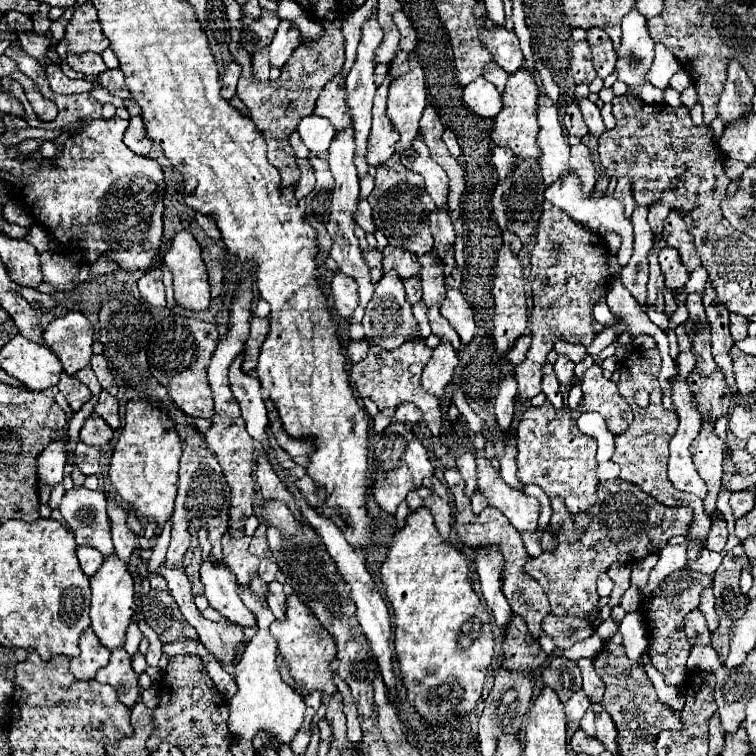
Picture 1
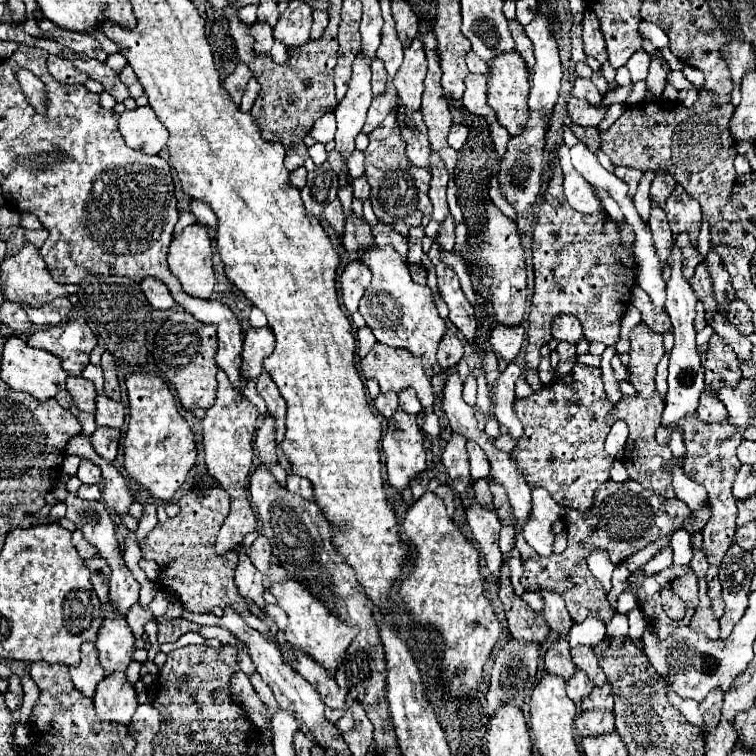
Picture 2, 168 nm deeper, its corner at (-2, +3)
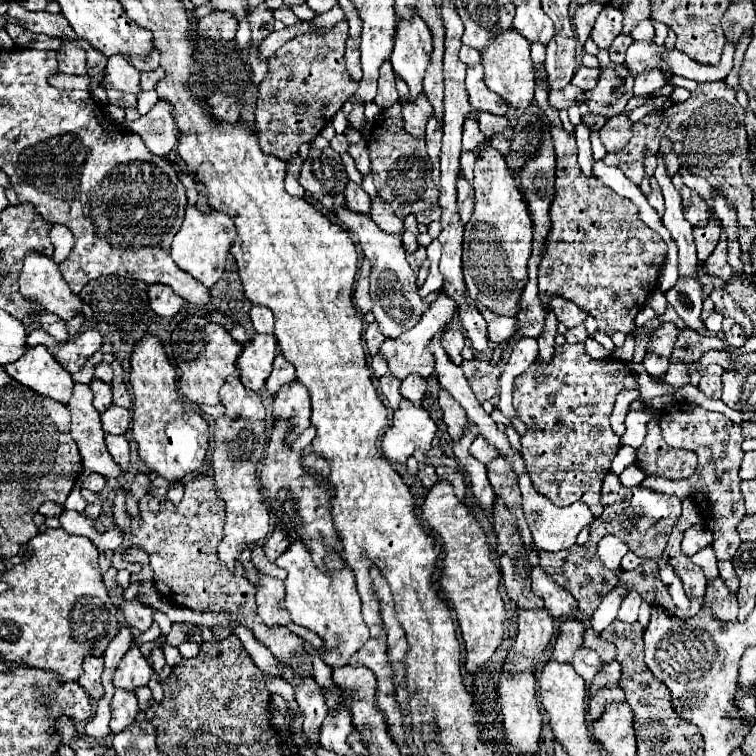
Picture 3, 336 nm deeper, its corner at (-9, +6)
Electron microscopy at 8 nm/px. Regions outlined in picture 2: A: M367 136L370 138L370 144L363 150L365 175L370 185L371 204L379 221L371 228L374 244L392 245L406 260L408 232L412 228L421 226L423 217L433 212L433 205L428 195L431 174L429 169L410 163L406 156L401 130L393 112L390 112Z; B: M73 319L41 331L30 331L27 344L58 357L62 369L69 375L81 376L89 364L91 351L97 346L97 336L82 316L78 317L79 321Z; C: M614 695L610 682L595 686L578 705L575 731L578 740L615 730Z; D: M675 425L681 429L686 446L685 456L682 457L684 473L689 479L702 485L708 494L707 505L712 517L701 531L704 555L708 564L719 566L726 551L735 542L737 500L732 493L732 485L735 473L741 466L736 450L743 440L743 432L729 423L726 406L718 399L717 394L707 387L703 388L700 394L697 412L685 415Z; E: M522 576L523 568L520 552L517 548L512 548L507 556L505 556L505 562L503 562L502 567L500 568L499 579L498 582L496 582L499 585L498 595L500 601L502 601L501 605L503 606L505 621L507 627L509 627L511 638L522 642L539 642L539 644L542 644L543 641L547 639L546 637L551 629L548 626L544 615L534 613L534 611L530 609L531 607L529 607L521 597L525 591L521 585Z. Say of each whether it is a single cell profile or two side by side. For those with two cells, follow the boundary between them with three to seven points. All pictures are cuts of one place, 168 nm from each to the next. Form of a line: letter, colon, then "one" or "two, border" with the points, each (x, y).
A: two, border (379, 222), (390, 224), (406, 238)
B: one
C: two, border (580, 710), (599, 707), (612, 710)
D: two, border (697, 411), (705, 421), (728, 420)
E: two, border (505, 561), (510, 568), (512, 588), (520, 596)

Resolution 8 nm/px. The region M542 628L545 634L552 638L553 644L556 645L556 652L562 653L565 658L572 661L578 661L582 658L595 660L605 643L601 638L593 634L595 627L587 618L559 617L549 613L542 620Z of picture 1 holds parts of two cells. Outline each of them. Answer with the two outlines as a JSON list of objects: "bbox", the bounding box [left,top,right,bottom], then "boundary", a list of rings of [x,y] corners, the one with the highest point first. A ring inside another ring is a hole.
[{"bbox":[542,613,595,653],"boundary":[[[550,613],[542,620],[542,628],[552,638],[558,653],[588,639],[595,629],[587,618],[559,617]]]},{"bbox":[562,635,604,661],"boundary":[[[597,635],[589,636],[588,639],[577,642],[571,648],[563,650],[562,655],[568,660],[578,661],[582,658],[587,658],[590,660],[595,660],[600,654],[601,649],[604,646],[604,641],[601,640]]]}]

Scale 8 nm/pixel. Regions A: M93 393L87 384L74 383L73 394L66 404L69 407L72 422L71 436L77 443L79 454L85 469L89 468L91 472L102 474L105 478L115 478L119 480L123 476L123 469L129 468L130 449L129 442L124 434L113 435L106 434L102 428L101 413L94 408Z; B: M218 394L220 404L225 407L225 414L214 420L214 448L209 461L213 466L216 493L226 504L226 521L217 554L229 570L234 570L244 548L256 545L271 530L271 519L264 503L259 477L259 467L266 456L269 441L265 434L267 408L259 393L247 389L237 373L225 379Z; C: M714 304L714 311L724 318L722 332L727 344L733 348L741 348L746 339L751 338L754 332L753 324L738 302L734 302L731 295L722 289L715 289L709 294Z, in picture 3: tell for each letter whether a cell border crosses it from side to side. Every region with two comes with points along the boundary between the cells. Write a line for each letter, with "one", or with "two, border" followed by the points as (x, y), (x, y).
A: two, border (106, 434), (106, 449), (112, 459), (122, 469)
B: one
C: two, border (724, 319), (732, 319), (743, 330), (746, 338)

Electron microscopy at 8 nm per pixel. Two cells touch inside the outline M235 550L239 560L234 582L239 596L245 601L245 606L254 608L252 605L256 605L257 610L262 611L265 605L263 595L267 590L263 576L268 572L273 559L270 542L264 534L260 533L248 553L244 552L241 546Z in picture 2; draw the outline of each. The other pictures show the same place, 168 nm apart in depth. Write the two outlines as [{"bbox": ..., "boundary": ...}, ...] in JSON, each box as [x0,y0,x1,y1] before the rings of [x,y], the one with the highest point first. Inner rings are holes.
[{"bbox":[248,533,273,575],"boundary":[[[260,533],[259,537],[254,540],[254,543],[250,546],[248,554],[254,568],[265,575],[270,568],[273,555],[270,542],[268,542],[268,539],[264,534]]]},{"bbox":[234,546,267,611],"boundary":[[[239,546],[235,549],[238,553],[238,566],[235,569],[234,582],[237,587],[239,596],[242,596],[245,601],[245,606],[254,608],[252,605],[258,607],[258,611],[264,609],[265,600],[264,593],[267,588],[263,582],[263,574],[254,568],[249,554],[244,552],[244,549]]]}]

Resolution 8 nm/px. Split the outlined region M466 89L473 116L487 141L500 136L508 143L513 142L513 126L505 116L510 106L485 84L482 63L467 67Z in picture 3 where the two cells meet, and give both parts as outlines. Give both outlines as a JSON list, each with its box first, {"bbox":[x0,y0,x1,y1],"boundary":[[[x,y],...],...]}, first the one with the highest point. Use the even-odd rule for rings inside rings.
[{"bbox":[466,63,509,115],"boundary":[[[482,63],[471,65],[466,70],[466,89],[469,105],[472,111],[489,112],[494,115],[505,115],[509,110],[505,99],[500,98],[489,90],[484,82],[484,69]]]},{"bbox":[473,112,514,143],"boundary":[[[473,112],[476,117],[478,126],[485,134],[487,141],[492,139],[493,136],[503,137],[508,143],[513,142],[514,130],[511,122],[505,115],[494,115],[489,112]]]}]

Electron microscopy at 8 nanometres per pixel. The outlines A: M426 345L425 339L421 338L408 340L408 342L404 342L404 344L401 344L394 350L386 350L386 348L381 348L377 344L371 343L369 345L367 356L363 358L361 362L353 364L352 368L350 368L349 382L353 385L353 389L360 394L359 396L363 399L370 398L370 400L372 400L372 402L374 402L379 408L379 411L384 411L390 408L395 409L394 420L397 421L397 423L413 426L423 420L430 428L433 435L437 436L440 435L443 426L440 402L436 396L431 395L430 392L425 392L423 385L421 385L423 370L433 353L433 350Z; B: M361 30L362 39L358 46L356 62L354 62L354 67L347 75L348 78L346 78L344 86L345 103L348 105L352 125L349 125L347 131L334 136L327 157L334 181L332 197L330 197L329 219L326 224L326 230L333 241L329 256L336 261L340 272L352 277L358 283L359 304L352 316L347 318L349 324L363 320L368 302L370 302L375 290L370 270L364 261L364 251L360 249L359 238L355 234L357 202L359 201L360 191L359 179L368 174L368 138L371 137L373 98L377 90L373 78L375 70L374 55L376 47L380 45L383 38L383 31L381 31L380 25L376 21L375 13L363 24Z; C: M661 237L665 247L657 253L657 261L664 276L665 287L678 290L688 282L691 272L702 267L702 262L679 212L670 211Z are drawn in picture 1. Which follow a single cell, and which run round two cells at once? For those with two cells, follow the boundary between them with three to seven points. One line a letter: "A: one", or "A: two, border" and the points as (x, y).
A: two, border (394, 408), (401, 403), (410, 402), (421, 412), (423, 419)
B: two, border (352, 124), (352, 142), (354, 144), (352, 163), (359, 178)
C: two, border (665, 247), (670, 246), (676, 250), (680, 262), (689, 273)

